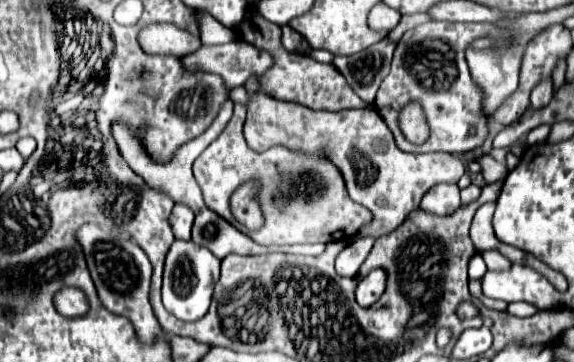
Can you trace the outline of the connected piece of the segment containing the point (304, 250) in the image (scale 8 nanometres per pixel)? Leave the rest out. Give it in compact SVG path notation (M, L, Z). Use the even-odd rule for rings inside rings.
M323 243L317 245L291 245L291 247L281 247L283 253L301 253L301 255L321 255L325 251Z

